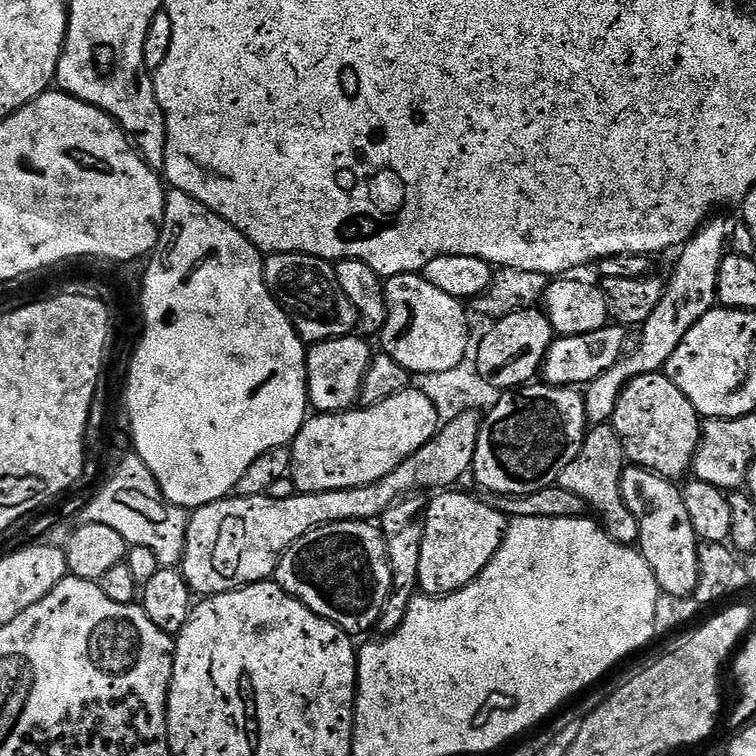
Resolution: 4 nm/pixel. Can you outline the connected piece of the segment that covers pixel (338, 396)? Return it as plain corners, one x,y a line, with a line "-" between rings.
359,335
339,336
337,340
323,340
321,344
311,345
308,353
308,402
317,413
349,411
359,401
362,384
372,364
374,349

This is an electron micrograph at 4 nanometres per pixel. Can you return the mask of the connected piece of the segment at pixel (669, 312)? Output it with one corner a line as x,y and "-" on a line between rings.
712,218
701,227
700,231
679,249
680,257
676,260
676,269
664,285
662,302
654,309
654,314
642,326
644,337
640,340
640,349
631,356
625,355
606,374
587,385
583,393
586,414
589,425
609,423
616,409
618,398
626,385
642,374
659,372
665,362
678,350
680,343
690,334
690,330
704,315
718,304
718,289
720,286
720,267
726,255
726,245
732,234
733,221
716,220

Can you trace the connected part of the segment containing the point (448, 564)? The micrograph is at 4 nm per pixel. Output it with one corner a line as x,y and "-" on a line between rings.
444,490
426,504
422,554
418,561
419,591
425,596
448,596
462,590
494,558
502,546
509,521
483,499
475,500
460,490

